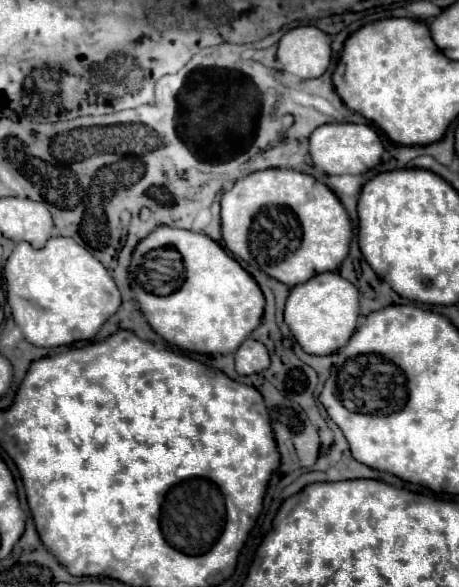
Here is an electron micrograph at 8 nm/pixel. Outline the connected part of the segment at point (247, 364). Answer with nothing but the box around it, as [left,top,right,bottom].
[235,338,269,376]

